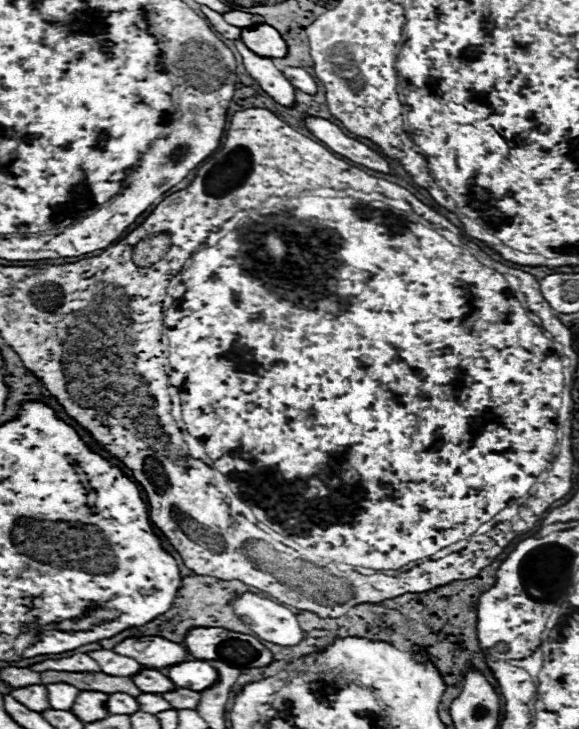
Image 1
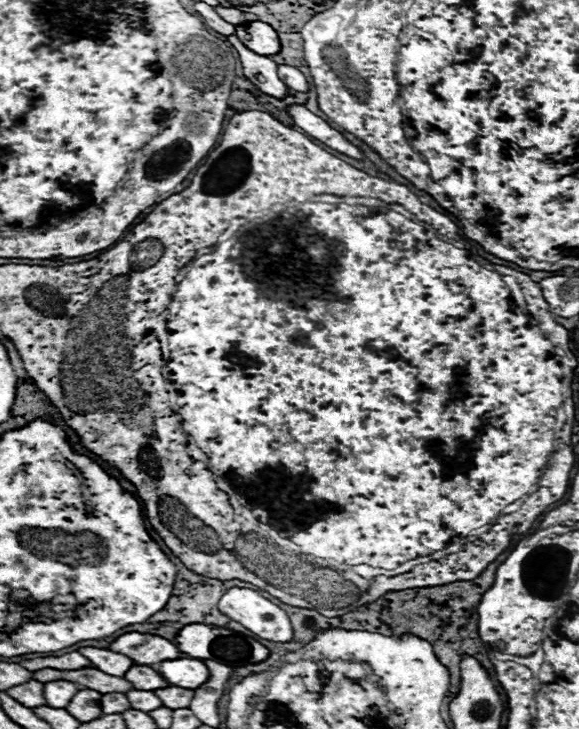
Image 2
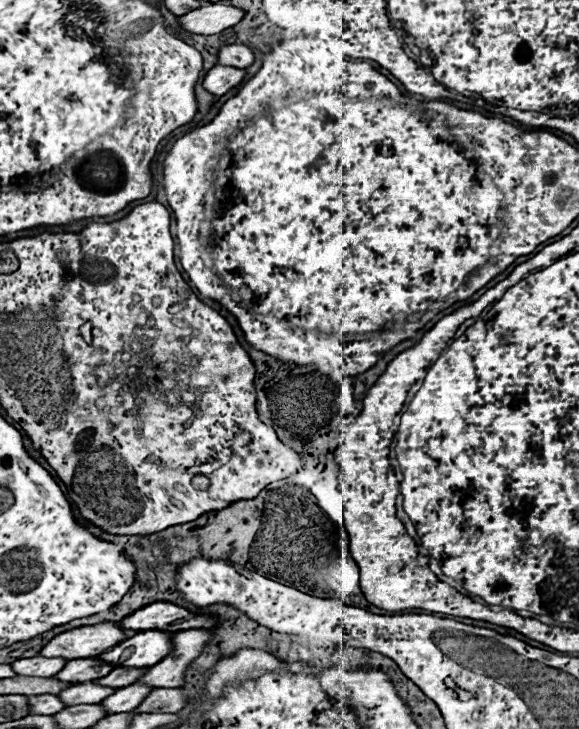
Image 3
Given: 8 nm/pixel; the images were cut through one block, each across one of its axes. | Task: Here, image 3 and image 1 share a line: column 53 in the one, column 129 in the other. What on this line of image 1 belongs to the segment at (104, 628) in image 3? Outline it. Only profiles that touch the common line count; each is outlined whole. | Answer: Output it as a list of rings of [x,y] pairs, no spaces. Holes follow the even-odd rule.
[[[144,636],[144,638],[128,638],[120,642],[114,652],[134,658],[136,662],[164,670],[166,666],[174,666],[174,662],[184,662],[188,658],[188,652],[182,644],[170,642],[162,636]]]

